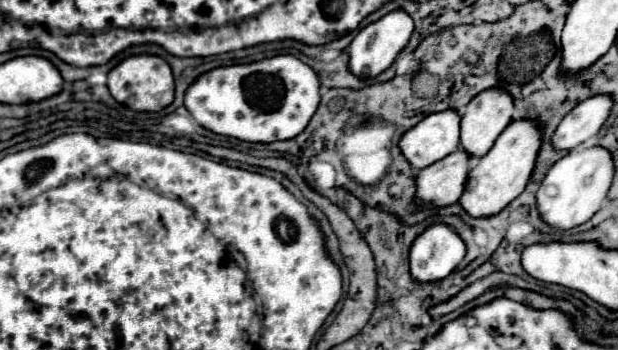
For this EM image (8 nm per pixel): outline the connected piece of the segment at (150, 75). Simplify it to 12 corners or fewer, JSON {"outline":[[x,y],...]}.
{"outline":[[129,56],[109,72],[107,88],[135,112],[173,102],[169,64]]}

